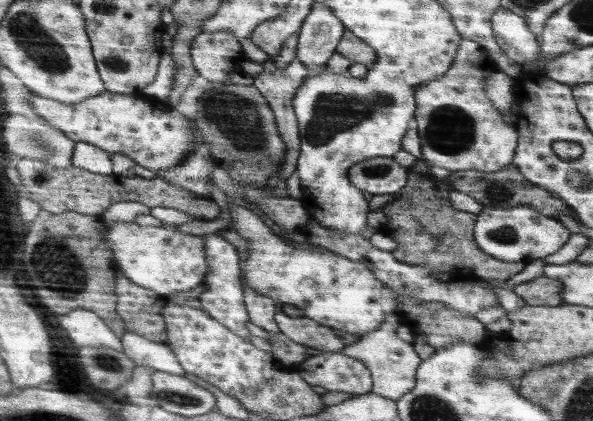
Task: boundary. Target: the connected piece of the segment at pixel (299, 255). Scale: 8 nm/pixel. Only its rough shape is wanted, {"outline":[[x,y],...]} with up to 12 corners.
{"outline":[[226,203],[248,241],[241,283],[304,317],[368,335],[384,282],[332,252],[297,249]]}

